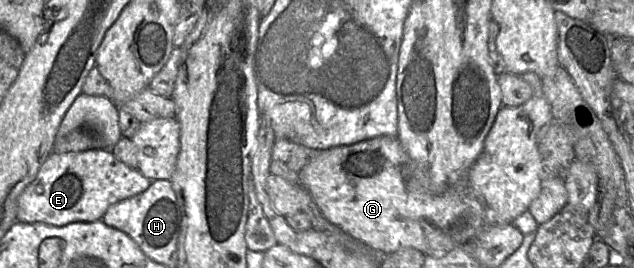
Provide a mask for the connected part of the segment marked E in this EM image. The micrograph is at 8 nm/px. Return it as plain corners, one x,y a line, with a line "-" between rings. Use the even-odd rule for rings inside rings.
110,149
52,152
34,181
20,194
17,220
58,227
75,222
100,221
111,205
144,192
152,181
137,169
121,162

